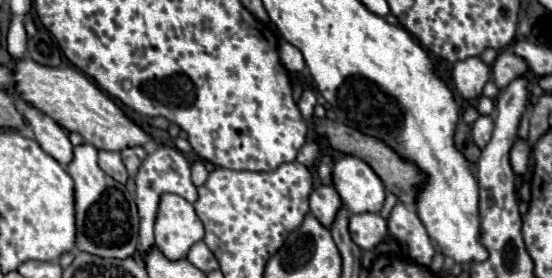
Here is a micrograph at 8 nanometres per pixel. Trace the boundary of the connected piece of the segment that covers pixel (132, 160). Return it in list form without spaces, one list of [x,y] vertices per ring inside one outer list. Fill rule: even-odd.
[[[132,146],[132,148],[124,148],[120,154],[122,154],[122,160],[128,168],[128,174],[134,178],[136,170],[140,168],[140,162],[146,158],[146,150],[142,146]]]

